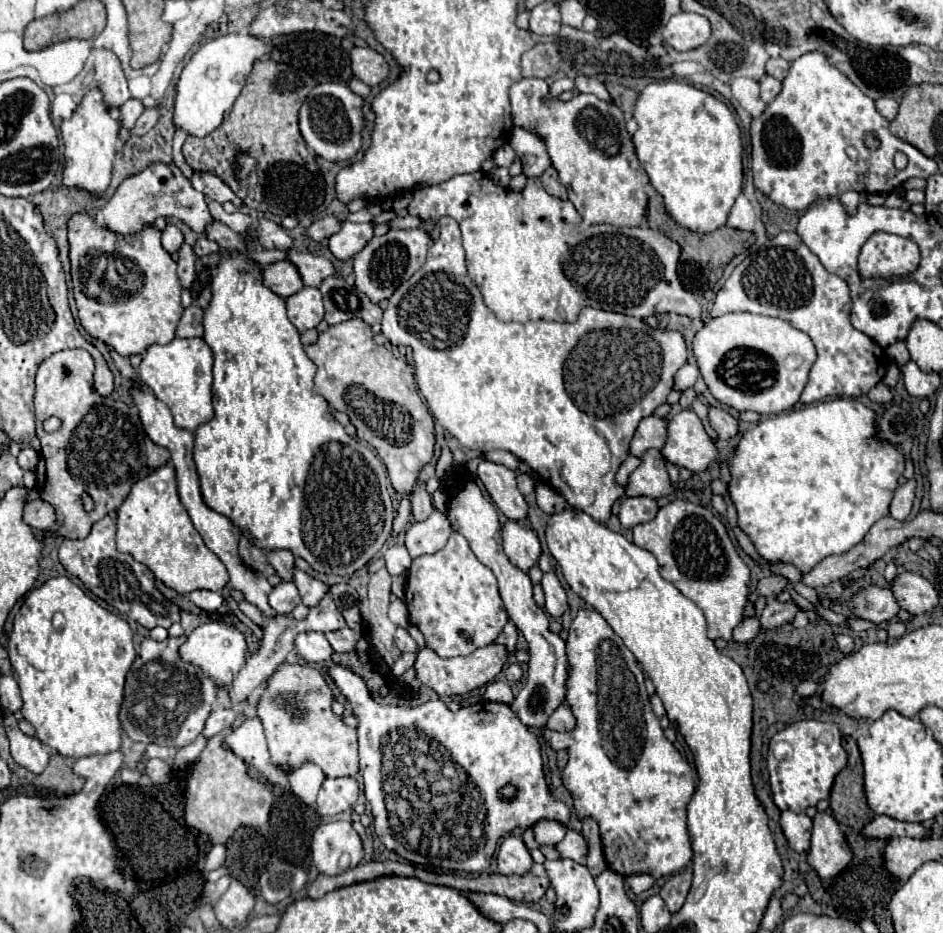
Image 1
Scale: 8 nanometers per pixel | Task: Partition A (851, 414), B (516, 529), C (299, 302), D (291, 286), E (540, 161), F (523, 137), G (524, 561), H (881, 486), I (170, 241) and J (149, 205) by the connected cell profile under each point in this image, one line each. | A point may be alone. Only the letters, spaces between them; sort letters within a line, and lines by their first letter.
A H
B G
C
D
E F
I
J

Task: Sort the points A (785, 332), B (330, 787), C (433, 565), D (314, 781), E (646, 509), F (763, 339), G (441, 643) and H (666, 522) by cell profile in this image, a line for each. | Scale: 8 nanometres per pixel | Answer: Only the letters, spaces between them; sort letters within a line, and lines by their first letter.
A F
B
C G
D
E
H

